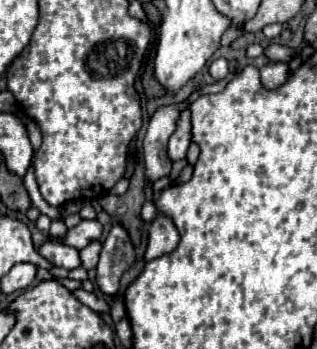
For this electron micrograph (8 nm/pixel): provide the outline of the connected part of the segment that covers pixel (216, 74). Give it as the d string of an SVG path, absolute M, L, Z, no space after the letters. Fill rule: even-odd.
M224 57L214 59L214 61L210 63L208 71L210 71L210 75L212 75L216 81L222 81L222 79L226 79L226 75L228 75L228 61L226 61Z

